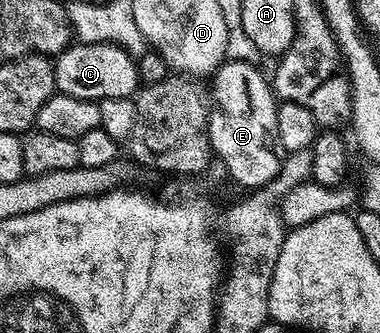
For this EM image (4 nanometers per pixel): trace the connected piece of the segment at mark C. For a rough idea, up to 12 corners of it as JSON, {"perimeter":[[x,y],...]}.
{"perimeter":[[117,43],[55,56],[61,95],[132,97],[138,63]]}

